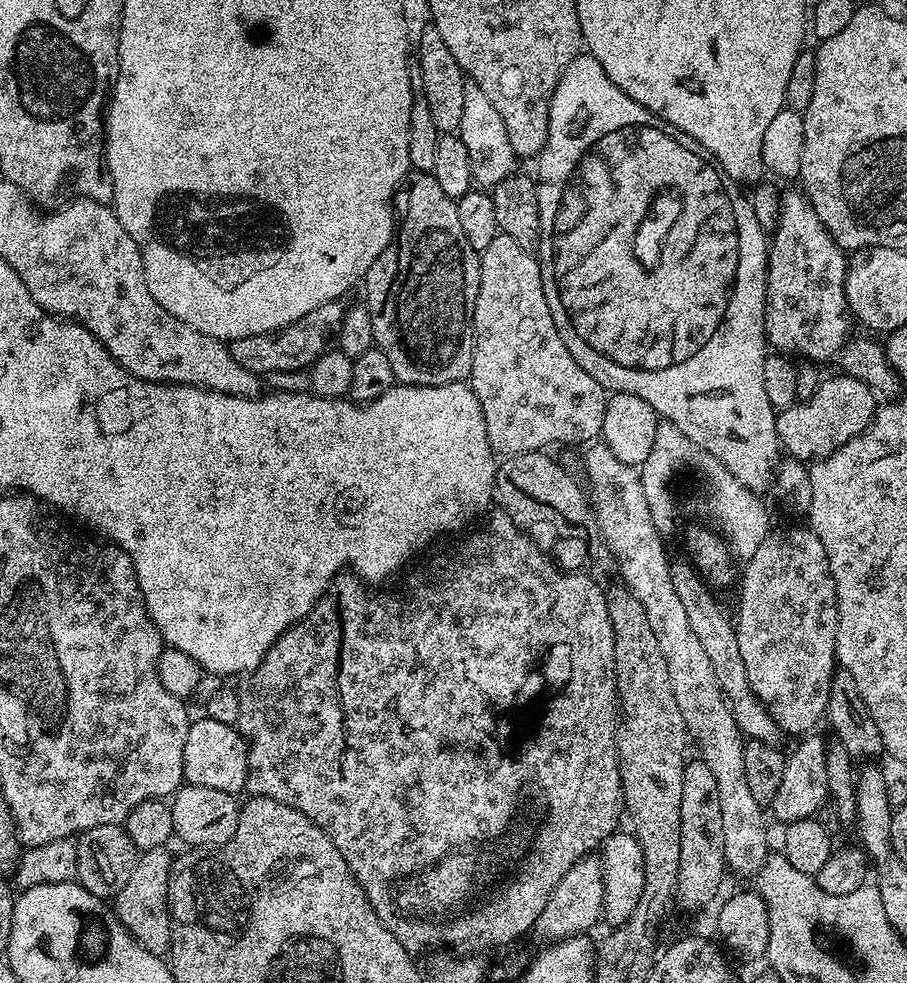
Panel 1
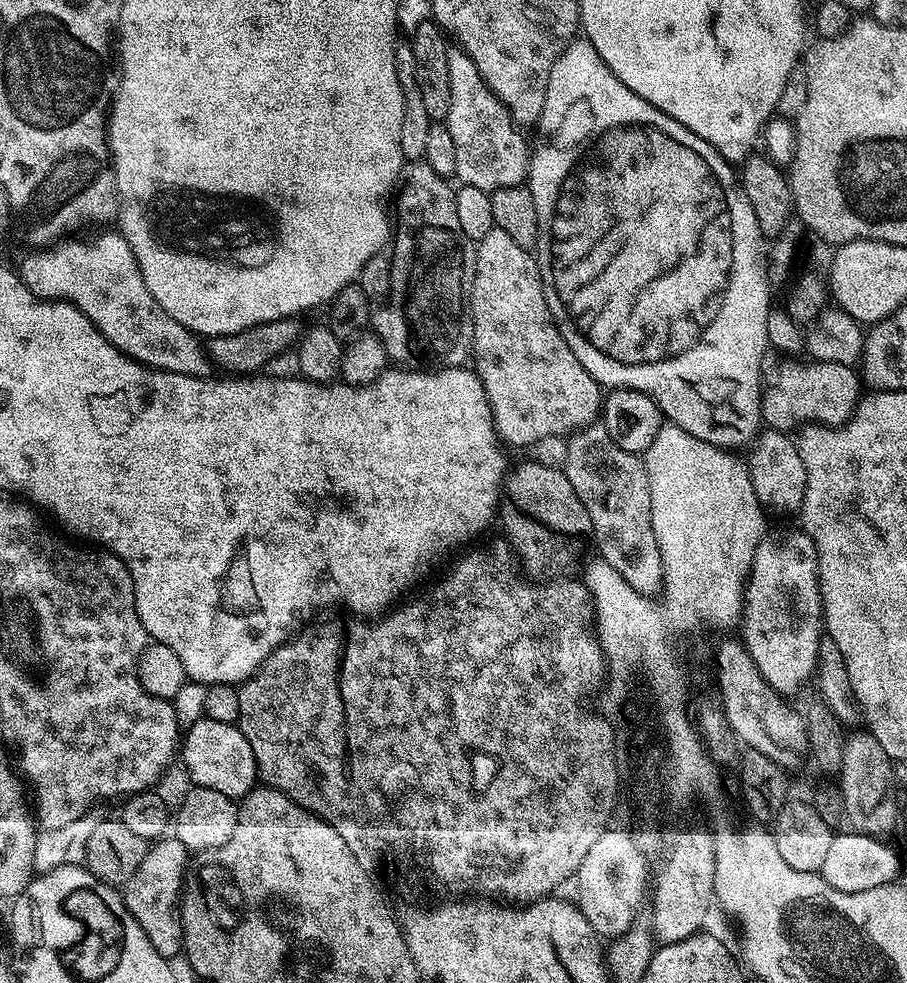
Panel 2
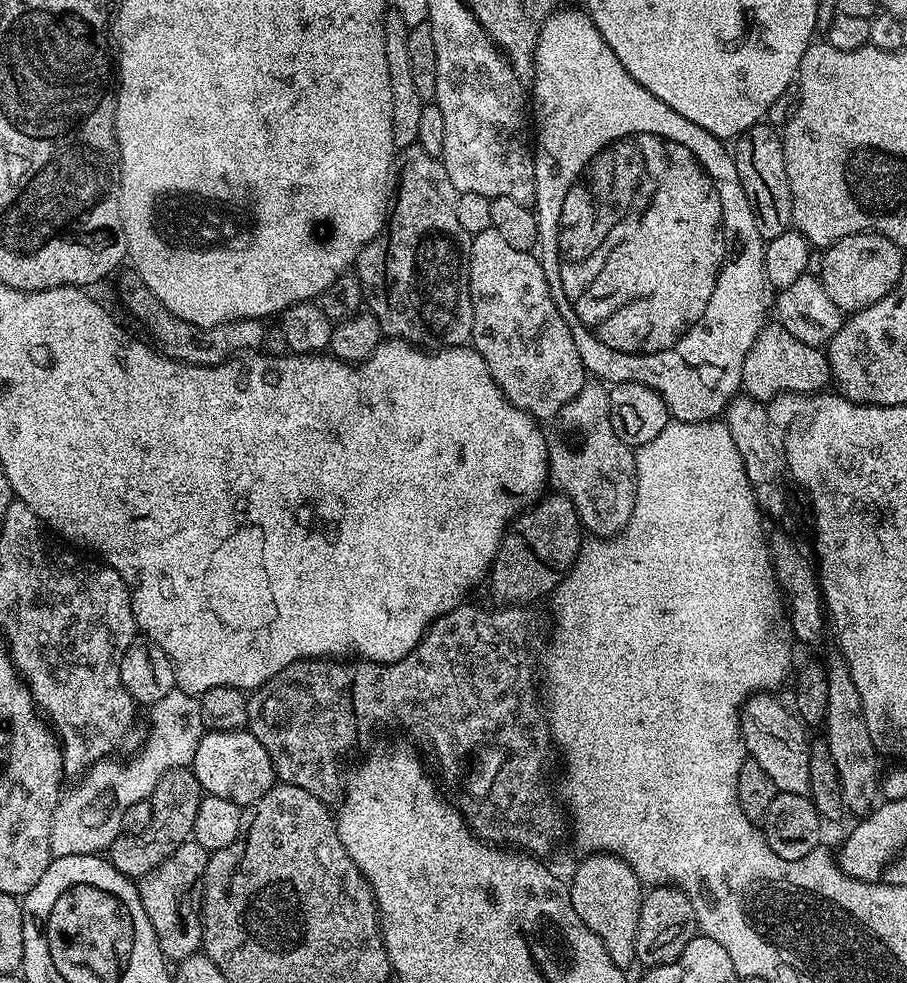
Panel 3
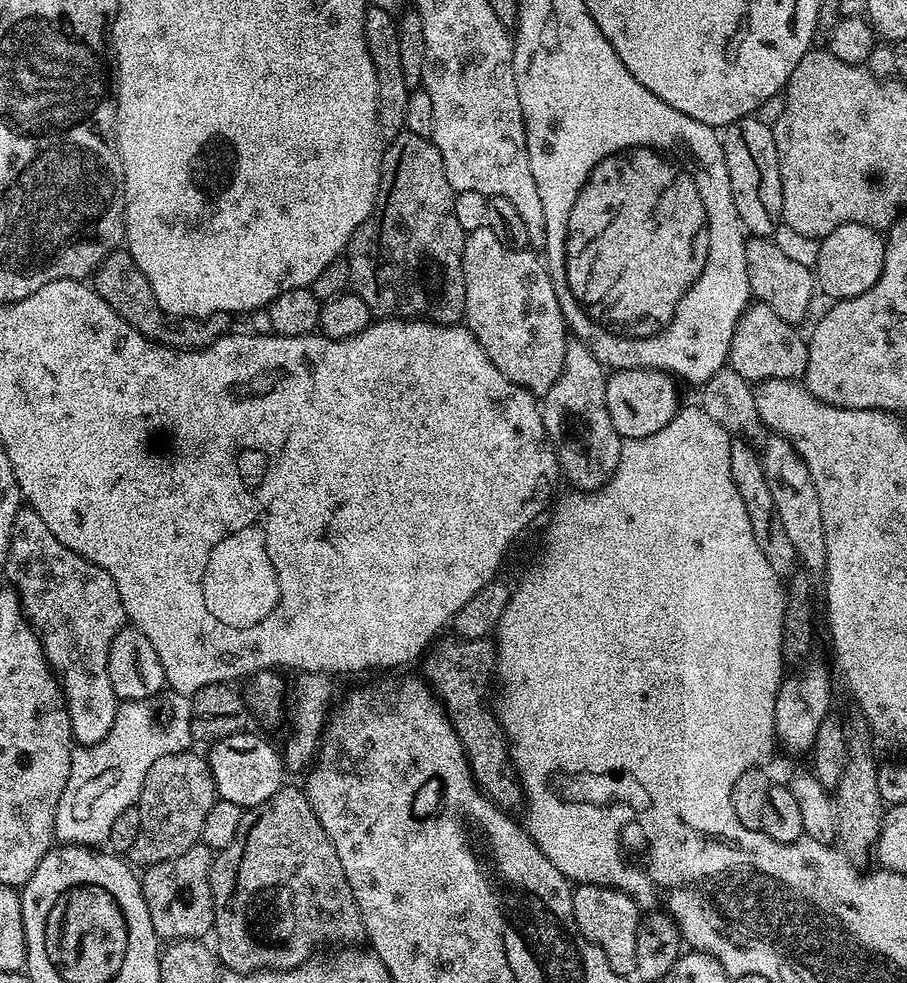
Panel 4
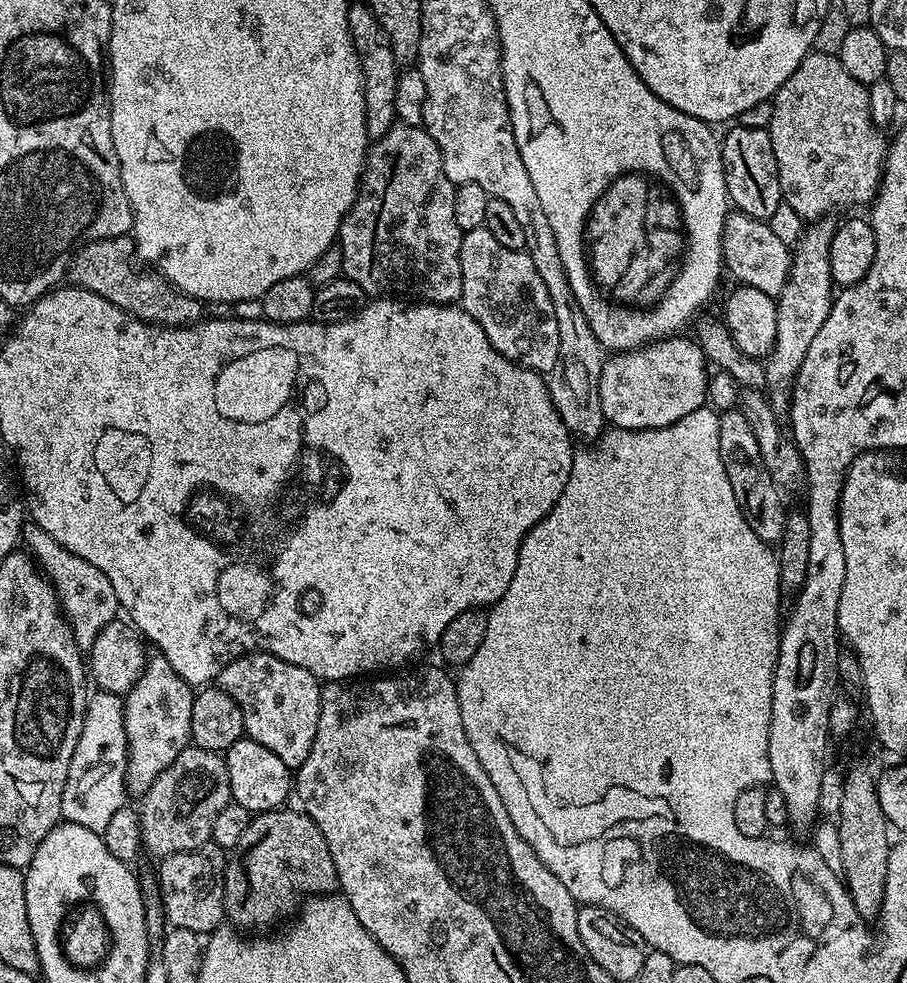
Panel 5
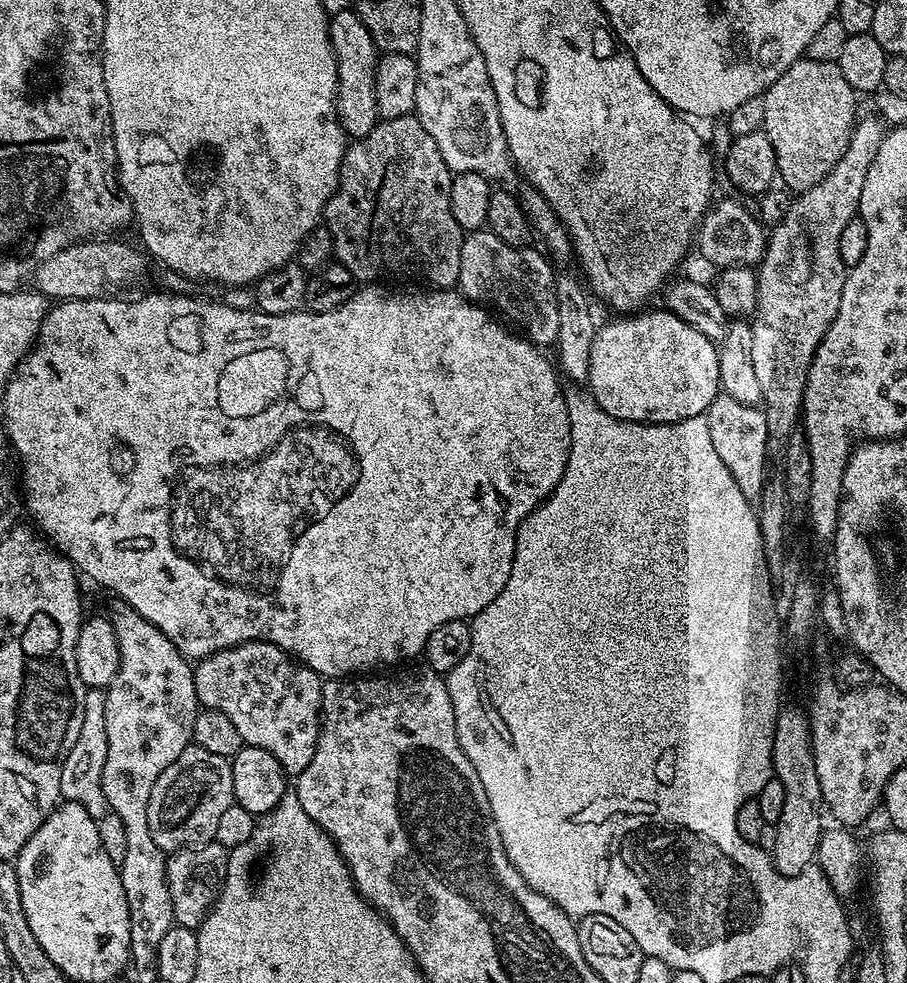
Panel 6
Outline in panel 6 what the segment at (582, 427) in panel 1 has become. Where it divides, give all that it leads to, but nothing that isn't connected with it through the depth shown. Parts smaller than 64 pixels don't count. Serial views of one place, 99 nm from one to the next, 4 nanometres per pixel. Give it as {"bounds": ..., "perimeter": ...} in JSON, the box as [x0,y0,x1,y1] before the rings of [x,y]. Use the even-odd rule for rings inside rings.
{"bounds":[458,230,558,346],"perimeter":[[[487,230],[467,233],[462,242],[458,288],[466,299],[487,306],[501,321],[523,333],[531,343],[552,346],[558,334],[557,275],[552,272],[549,257],[537,248],[515,248]]]}

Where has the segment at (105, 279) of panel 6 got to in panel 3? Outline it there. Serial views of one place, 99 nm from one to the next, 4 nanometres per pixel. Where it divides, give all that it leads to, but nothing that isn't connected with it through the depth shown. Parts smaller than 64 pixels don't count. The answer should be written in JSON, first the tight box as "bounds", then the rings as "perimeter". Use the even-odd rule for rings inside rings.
{"bounds":[120,270,264,366],"perimeter":[[[128,270],[120,280],[120,300],[148,327],[149,334],[153,336],[151,339],[170,360],[181,360],[183,364],[194,366],[218,366],[241,354],[252,354],[264,347],[264,320],[231,320],[205,328],[194,326],[194,322],[186,322],[170,314],[170,310],[166,310],[166,306],[162,306],[162,302],[154,298],[152,291],[134,270]]]}

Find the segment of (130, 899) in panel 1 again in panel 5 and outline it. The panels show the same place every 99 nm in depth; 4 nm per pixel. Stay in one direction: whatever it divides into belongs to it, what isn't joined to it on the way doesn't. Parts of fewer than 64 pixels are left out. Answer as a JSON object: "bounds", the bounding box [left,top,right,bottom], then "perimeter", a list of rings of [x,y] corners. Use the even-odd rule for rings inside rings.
{"bounds":[158,842,225,934],"perimeter":[[[209,842],[194,850],[170,854],[159,861],[158,887],[164,907],[164,919],[171,927],[197,934],[211,934],[225,923],[225,859],[225,849]]]}

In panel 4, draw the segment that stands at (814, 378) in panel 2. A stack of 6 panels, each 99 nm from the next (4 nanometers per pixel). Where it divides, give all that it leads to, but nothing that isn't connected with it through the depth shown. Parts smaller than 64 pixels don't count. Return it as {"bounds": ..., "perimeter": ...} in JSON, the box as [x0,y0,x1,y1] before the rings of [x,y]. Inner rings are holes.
{"bounds":[727,303,808,382],"perimeter":[[[749,303],[748,309],[744,311],[738,326],[734,330],[734,338],[730,342],[730,350],[728,351],[727,367],[732,368],[744,380],[749,382],[759,382],[770,378],[786,378],[787,380],[799,381],[806,370],[808,342],[803,335],[800,337],[796,332],[799,331],[780,318],[768,304]]]}

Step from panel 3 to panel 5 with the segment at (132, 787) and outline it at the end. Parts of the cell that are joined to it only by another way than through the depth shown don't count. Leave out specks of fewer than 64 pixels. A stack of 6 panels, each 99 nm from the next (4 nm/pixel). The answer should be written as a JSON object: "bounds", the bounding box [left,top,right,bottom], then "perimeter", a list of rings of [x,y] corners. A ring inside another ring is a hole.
{"bounds":[61,691,128,833],"perimeter":[[[93,691],[88,697],[88,705],[84,711],[82,734],[78,734],[78,746],[74,746],[74,758],[70,758],[70,770],[66,778],[66,786],[62,790],[61,817],[69,824],[86,826],[86,830],[103,833],[119,808],[125,807],[126,789],[124,775],[128,765],[128,743],[124,729],[124,702],[113,692]]]}

